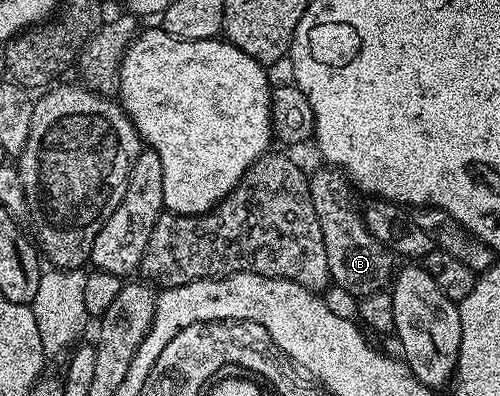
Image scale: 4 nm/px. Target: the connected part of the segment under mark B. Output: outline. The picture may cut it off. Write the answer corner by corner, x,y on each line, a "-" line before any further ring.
324,166
321,172
311,173
308,185
314,214
322,226
322,242
326,246
326,266
332,275
331,283
355,298
385,291
394,276
394,256
376,241
374,234
370,234
363,211
358,204
356,208
357,193
348,177
339,168

